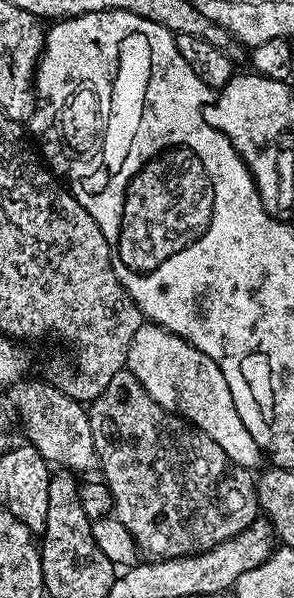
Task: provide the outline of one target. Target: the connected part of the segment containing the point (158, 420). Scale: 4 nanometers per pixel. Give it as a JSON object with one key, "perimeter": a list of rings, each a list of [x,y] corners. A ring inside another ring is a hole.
{"perimeter":[[[126,367],[117,375],[113,375],[113,379],[109,379],[109,387],[105,387],[105,391],[101,391],[101,395],[97,395],[97,399],[90,402],[87,418],[91,424],[93,443],[99,456],[101,477],[102,480],[106,481],[111,492],[111,498],[115,503],[113,515],[118,521],[125,523],[125,531],[129,531],[129,535],[133,535],[135,546],[139,549],[140,554],[156,561],[168,561],[174,557],[188,557],[191,553],[204,553],[206,549],[212,549],[222,541],[236,537],[238,533],[245,531],[260,516],[257,481],[252,470],[237,467],[237,463],[233,463],[229,459],[229,455],[225,455],[225,451],[221,451],[221,447],[217,447],[217,443],[213,443],[213,439],[209,439],[209,435],[205,435],[195,425],[184,421],[178,413],[171,413],[153,399],[149,399],[145,387],[141,387],[141,383],[137,383],[135,376]]]}

